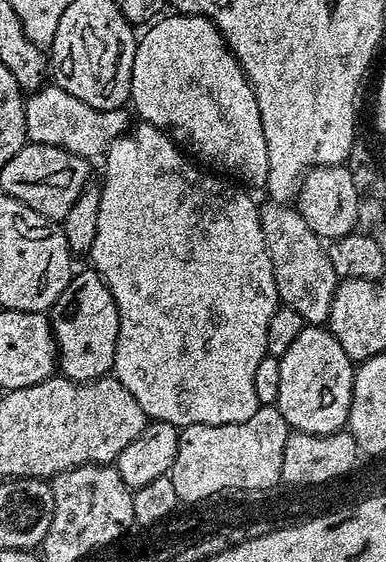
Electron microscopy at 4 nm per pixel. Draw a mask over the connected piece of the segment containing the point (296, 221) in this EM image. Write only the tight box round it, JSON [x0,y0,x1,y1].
[261,201,340,324]

